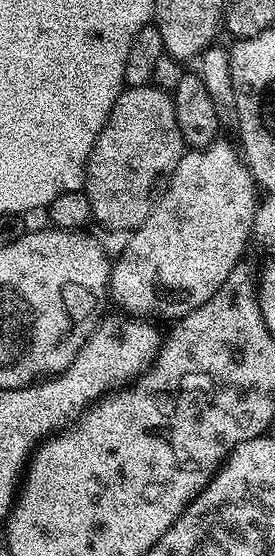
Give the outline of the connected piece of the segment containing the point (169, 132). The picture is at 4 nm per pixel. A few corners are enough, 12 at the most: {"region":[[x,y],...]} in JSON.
{"region":[[125,87],[93,146],[93,219],[132,233],[187,148],[170,92]]}

